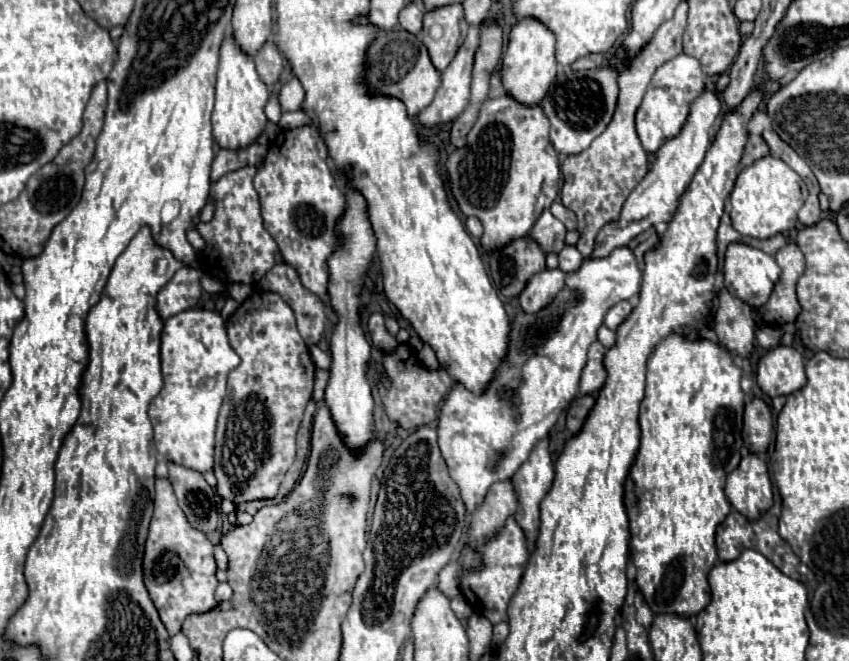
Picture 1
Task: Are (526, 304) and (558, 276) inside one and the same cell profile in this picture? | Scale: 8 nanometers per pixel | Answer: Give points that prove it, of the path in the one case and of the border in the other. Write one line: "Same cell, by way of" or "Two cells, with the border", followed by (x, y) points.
Same cell, by way of (524, 295)

